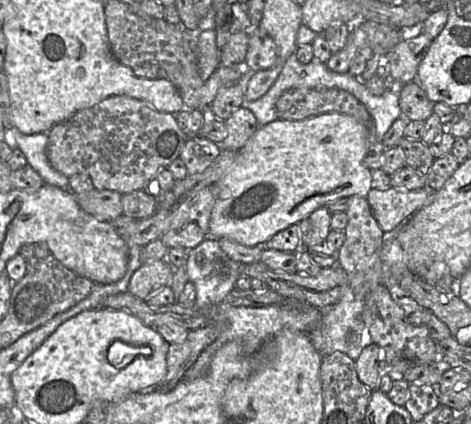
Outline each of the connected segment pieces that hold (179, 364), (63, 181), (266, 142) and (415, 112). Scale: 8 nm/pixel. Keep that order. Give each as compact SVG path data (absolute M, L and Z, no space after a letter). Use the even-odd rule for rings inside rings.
M211 323L195 330L189 330L184 342L170 344L165 378L158 384L149 386L139 392L168 392L174 389L196 362L200 353L214 342L218 335L219 329Z
M16 127L13 133L17 147L23 151L30 165L43 179L45 184L69 189L69 178L53 168L47 158L47 133L24 134Z
M336 112L316 115L304 120L277 119L264 126L259 126L257 131L249 138L245 145L238 151L237 157L232 165L226 170L223 176L215 182L214 205L209 222L209 239L219 240L222 237L231 238L246 246L265 244L277 232L292 224L299 224L308 217L314 210L326 206L328 203L341 198L357 195L366 197L372 188L371 170L365 165L367 152L367 129L363 124L350 115Z
M415 80L404 84L399 91L402 116L407 120L426 121L433 113L434 102L430 101L420 83Z

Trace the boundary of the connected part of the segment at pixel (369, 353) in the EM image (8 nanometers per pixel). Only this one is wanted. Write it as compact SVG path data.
M375 343L365 346L355 361L359 380L372 392L378 389L379 380L389 365L383 349Z

